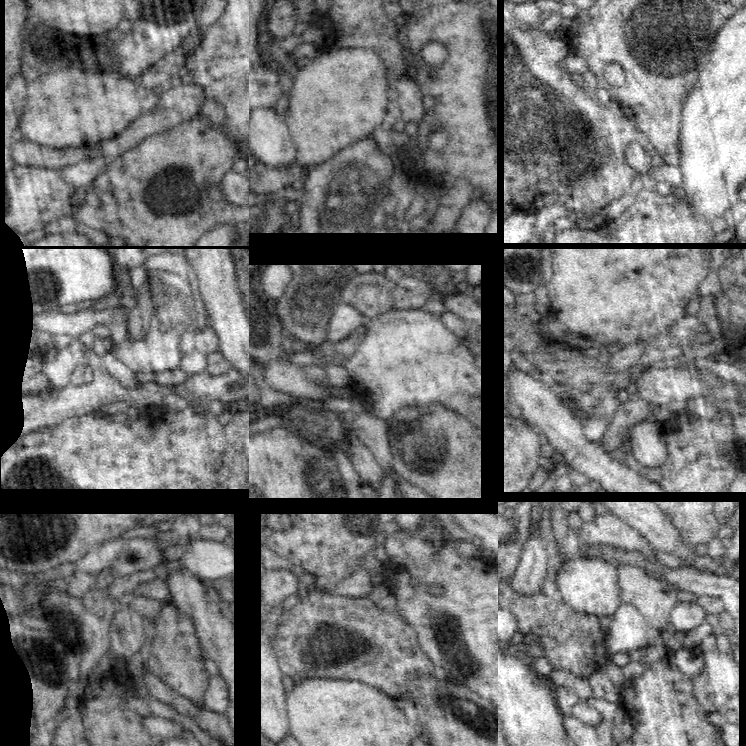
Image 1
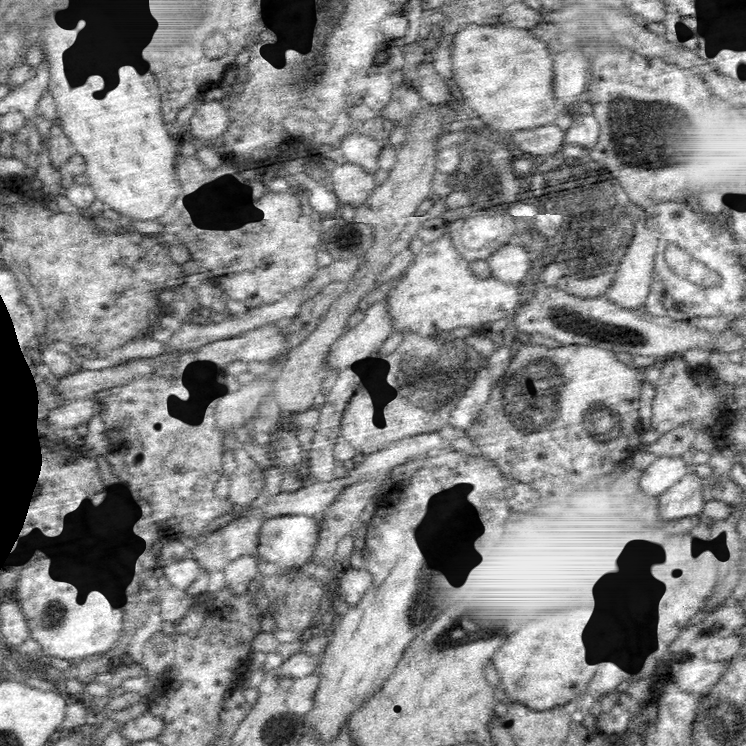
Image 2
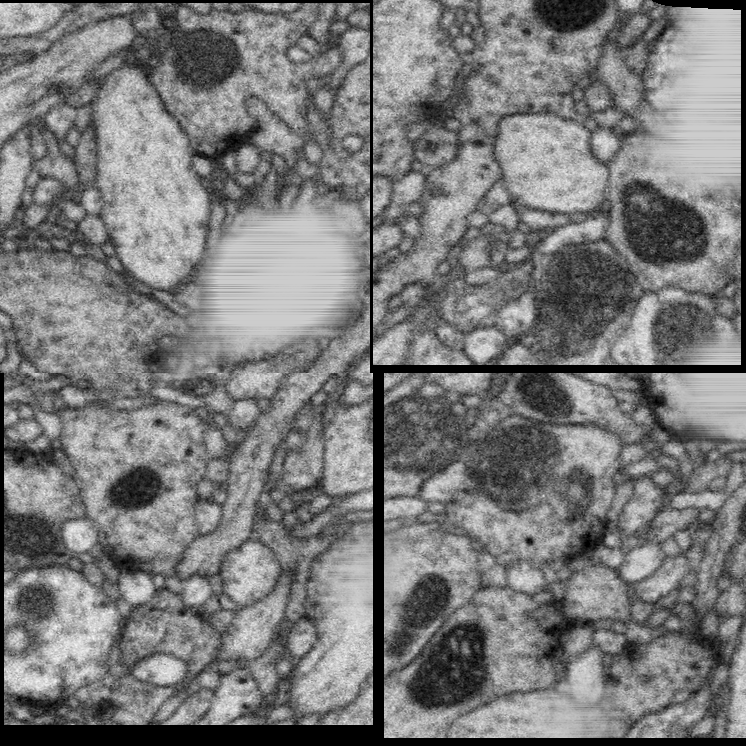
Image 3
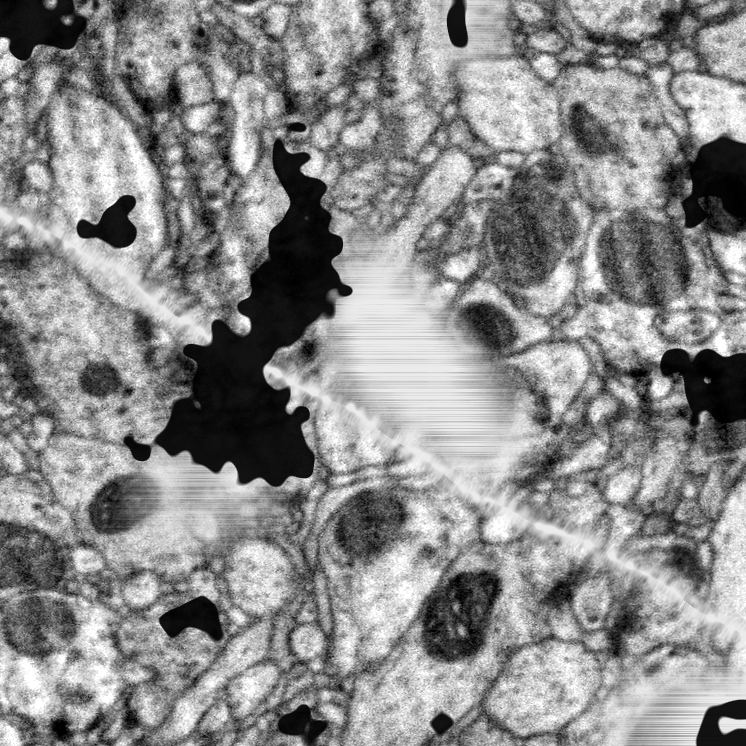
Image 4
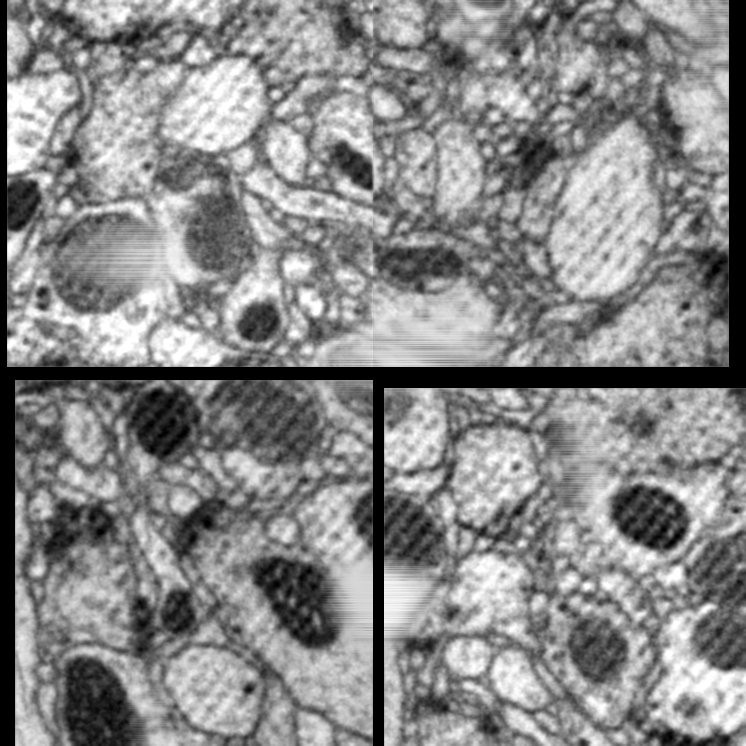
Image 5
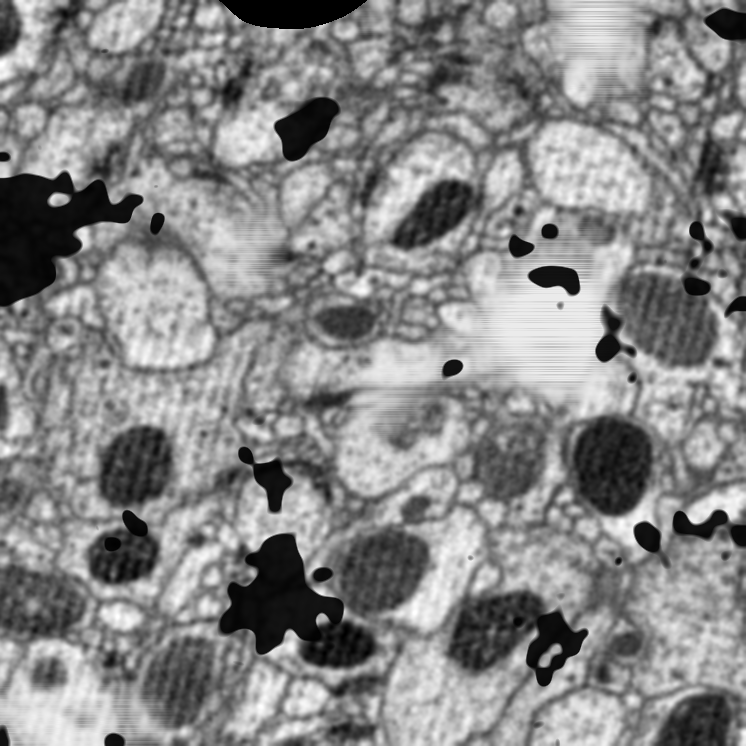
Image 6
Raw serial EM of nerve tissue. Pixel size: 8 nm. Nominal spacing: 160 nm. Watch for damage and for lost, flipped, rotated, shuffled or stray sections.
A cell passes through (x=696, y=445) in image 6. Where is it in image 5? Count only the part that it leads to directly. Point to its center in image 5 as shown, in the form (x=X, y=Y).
(x=82, y=434)

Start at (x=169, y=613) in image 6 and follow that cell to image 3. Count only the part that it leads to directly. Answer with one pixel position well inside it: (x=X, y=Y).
(x=137, y=586)

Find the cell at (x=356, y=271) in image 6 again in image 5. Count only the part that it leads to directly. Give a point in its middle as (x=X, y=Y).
(x=318, y=205)

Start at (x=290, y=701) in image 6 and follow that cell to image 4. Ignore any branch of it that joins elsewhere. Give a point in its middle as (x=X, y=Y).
(x=306, y=643)

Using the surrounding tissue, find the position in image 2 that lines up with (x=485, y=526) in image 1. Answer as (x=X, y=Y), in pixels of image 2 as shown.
(x=399, y=467)

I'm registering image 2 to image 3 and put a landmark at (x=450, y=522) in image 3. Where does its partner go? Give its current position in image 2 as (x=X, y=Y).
(x=477, y=447)

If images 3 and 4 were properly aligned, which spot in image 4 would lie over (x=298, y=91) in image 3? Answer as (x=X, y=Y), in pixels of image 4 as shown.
(x=232, y=51)

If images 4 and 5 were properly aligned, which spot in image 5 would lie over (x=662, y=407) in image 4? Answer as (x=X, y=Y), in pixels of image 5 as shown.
(x=87, y=420)

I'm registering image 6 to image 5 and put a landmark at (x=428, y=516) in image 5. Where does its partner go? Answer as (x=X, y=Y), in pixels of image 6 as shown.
(x=350, y=550)

